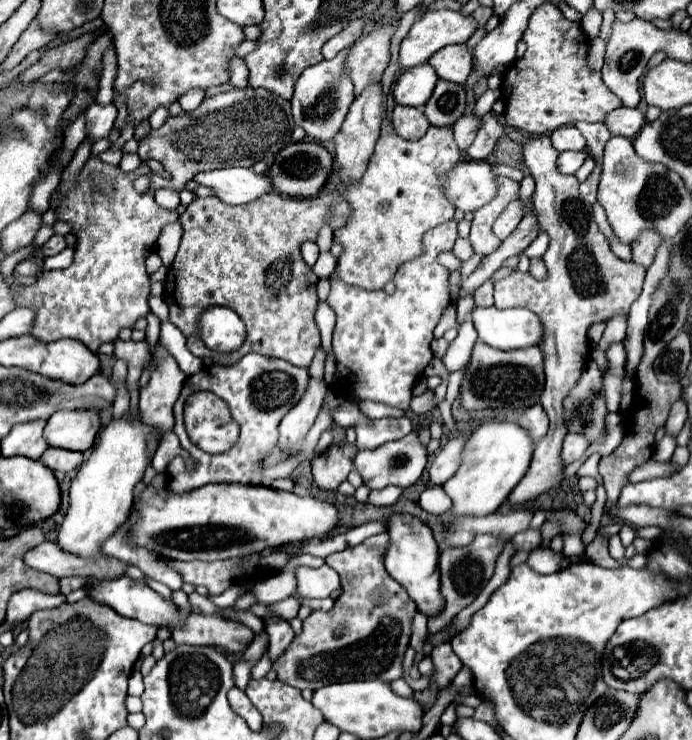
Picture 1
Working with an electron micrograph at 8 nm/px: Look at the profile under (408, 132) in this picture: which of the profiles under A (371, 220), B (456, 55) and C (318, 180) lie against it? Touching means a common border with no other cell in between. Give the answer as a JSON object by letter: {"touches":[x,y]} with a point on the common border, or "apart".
{"A":{"touches":[409,139]},"B":"apart","C":"apart"}

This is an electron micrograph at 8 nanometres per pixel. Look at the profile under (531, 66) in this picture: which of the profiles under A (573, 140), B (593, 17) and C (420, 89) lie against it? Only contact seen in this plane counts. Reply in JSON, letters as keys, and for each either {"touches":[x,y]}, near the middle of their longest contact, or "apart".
{"A":{"touches":[561,126]},"B":{"touches":[583,31]},"C":"apart"}

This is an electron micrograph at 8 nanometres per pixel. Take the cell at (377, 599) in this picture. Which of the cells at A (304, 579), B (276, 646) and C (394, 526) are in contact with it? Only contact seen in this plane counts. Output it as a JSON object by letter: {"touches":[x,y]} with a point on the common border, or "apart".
{"A":{"touches":[337,573]},"B":{"touches":[285,649]},"C":{"touches":[393,577]}}

